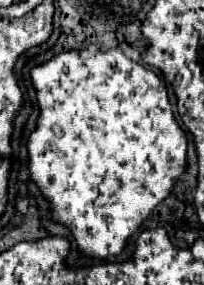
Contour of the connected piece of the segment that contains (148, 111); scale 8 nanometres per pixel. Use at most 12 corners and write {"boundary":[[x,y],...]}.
{"boundary":[[119,47],[33,67],[31,179],[119,255],[187,167],[167,87]]}

